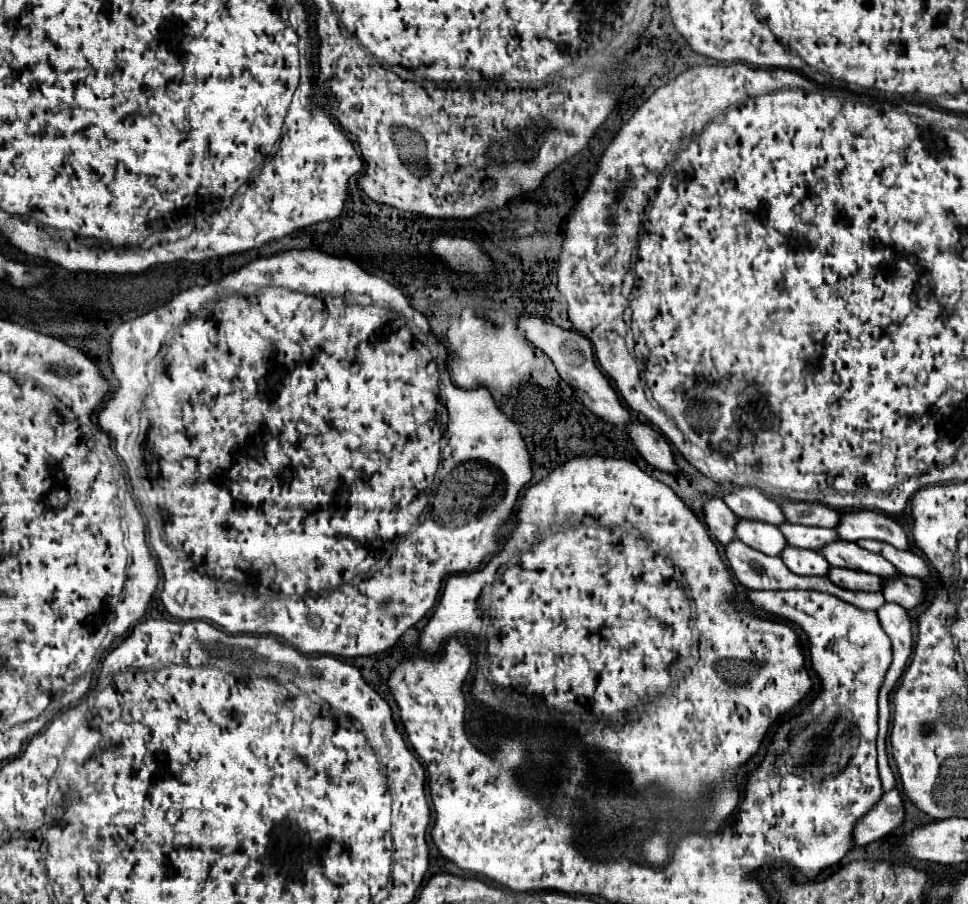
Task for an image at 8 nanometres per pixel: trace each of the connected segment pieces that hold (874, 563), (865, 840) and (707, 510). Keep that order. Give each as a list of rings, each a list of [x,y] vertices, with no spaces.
[[[835,540],[833,544],[827,544],[825,548],[821,548],[819,552],[821,552],[821,556],[825,556],[825,560],[829,560],[829,566],[853,568],[853,570],[869,572],[869,574],[875,574],[875,576],[881,576],[881,578],[883,576],[889,578],[889,576],[897,574],[893,564],[885,562],[885,558],[881,558],[873,552],[865,552],[855,542]]]
[[[897,790],[883,792],[881,800],[853,828],[853,846],[867,846],[893,832],[905,818],[903,800]]]
[[[711,498],[703,504],[703,516],[705,524],[715,540],[719,540],[723,546],[727,546],[735,538],[735,524],[737,516],[725,506],[721,498]]]

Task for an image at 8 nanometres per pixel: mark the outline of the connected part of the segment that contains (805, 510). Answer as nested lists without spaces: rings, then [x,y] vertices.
[[[781,502],[779,504],[785,512],[787,522],[803,524],[803,526],[821,526],[821,528],[835,528],[839,522],[839,512],[825,508],[823,504],[809,504],[809,502]]]

